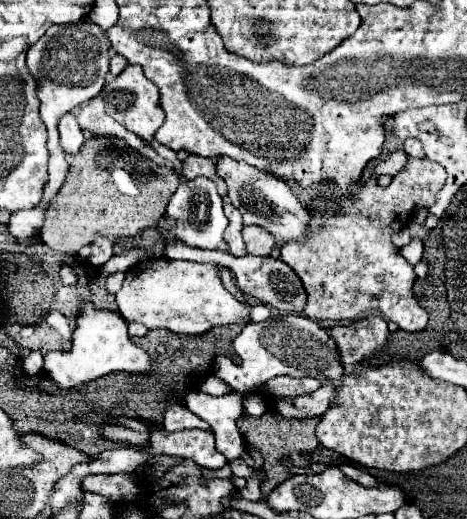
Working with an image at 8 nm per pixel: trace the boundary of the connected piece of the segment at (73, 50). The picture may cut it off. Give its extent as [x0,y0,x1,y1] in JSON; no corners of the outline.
[27,19,109,203]

